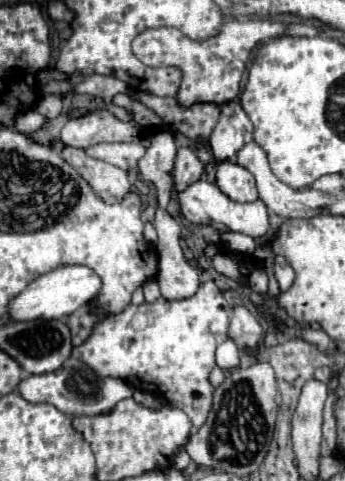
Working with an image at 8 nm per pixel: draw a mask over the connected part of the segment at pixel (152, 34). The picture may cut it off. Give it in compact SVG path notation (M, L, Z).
M229 20L221 26L221 34L205 42L193 42L177 28L145 30L133 40L133 52L147 66L177 66L183 70L181 90L177 100L185 106L195 102L225 104L235 100L241 92L241 78L251 50L261 40L273 40L287 32L287 24L271 20Z

